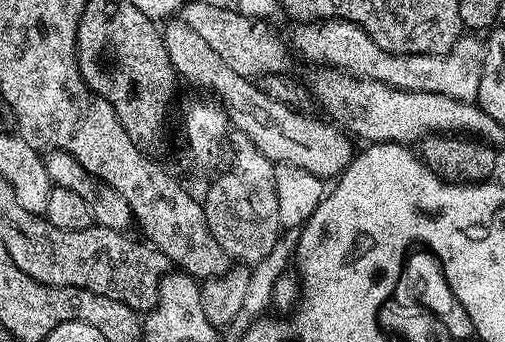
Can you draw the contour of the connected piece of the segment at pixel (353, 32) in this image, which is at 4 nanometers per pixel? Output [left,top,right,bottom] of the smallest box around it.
[295,18,484,102]

